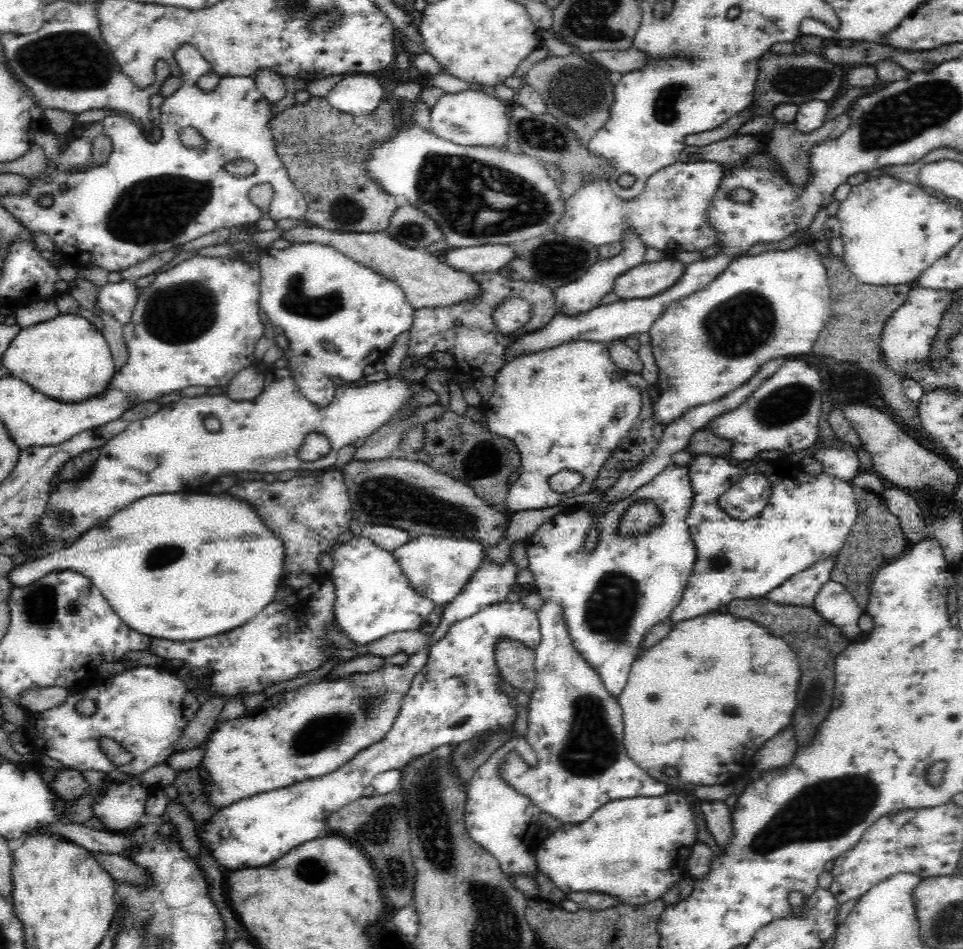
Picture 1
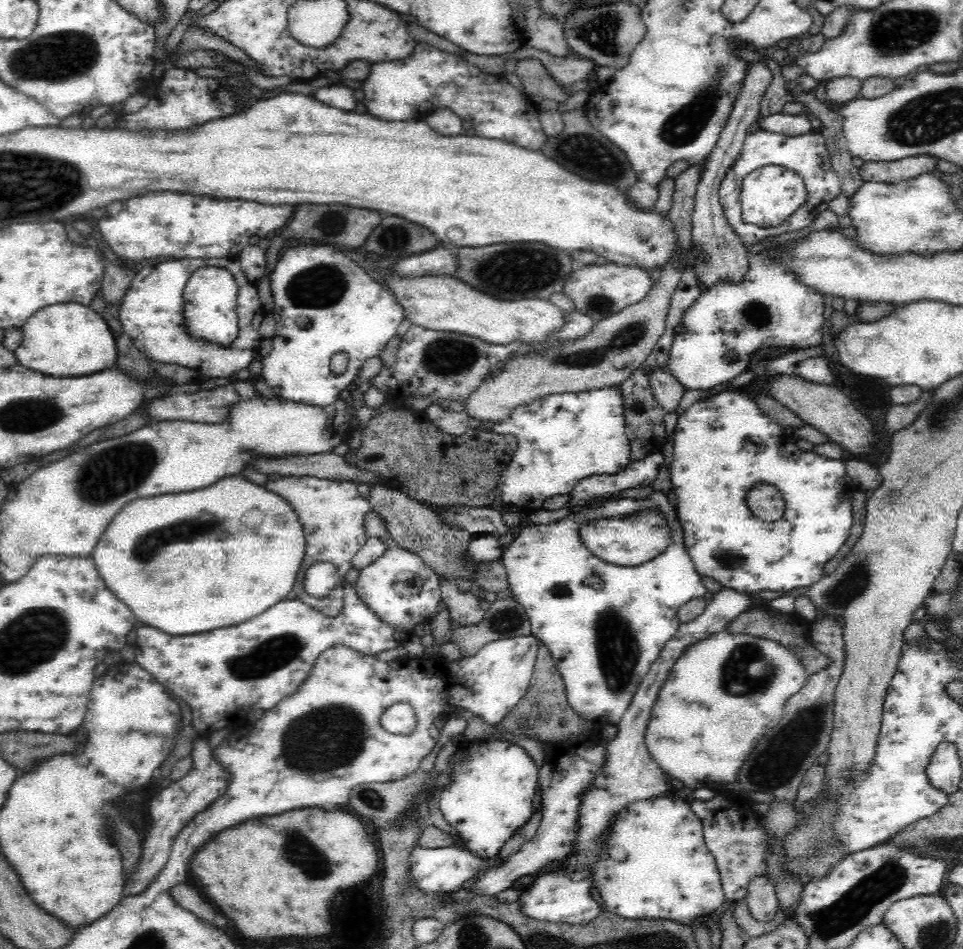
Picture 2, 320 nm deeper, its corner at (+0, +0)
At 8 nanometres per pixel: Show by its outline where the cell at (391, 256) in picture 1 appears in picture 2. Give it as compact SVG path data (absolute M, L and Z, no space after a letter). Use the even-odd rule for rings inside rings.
M423 276L423 277L403 277L398 280L388 280L386 284L394 292L396 300L403 306L405 316L410 318L413 325L432 330L444 330L444 332L457 332L466 336L473 336L480 340L487 341L488 344L507 345L511 342L518 344L528 344L548 341L553 333L556 333L565 324L565 313L557 305L549 300L498 300L487 293L473 289L458 278L452 276Z

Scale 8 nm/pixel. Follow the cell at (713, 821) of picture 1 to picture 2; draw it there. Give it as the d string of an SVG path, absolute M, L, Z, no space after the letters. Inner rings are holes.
M754 877L749 882L745 899L755 921L768 923L775 920L779 910L777 893L767 877Z

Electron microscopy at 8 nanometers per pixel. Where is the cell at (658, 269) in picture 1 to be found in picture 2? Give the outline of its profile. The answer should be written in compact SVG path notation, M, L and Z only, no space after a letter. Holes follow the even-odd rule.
M603 262L600 265L574 270L572 276L564 280L564 295L574 302L576 311L587 313L597 323L624 307L639 303L651 291L652 285L648 272L639 266Z

